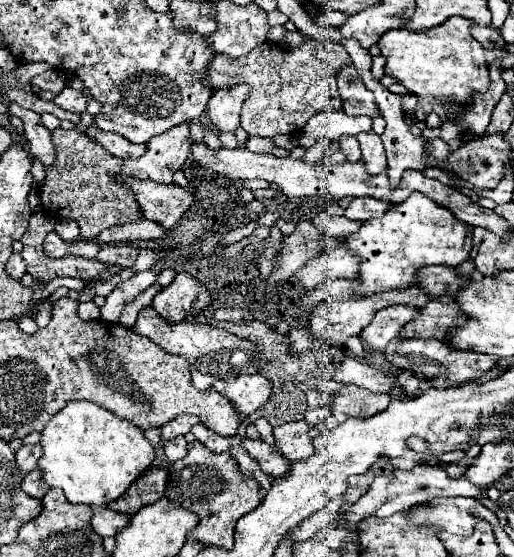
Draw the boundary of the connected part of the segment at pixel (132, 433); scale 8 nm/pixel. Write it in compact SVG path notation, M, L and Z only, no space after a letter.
M67 402L43 428L39 446L43 454L37 462L41 482L61 488L73 504L107 506L117 500L129 484L153 464L155 452L131 420L117 418L111 410L95 402Z

